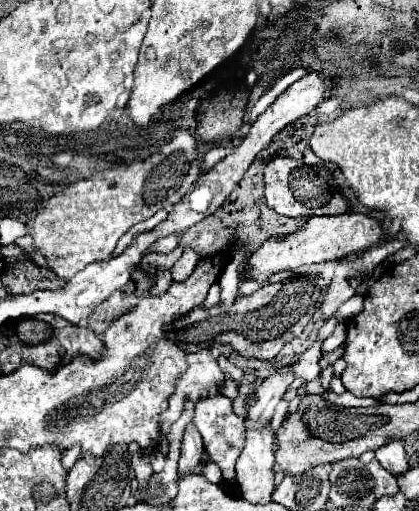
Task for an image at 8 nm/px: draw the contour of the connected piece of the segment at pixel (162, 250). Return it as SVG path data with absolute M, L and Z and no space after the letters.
M174 234L174 236L158 238L158 240L150 246L150 250L148 250L148 252L154 252L154 254L168 254L168 252L172 252L172 250L180 244L182 236L184 236L184 234Z

